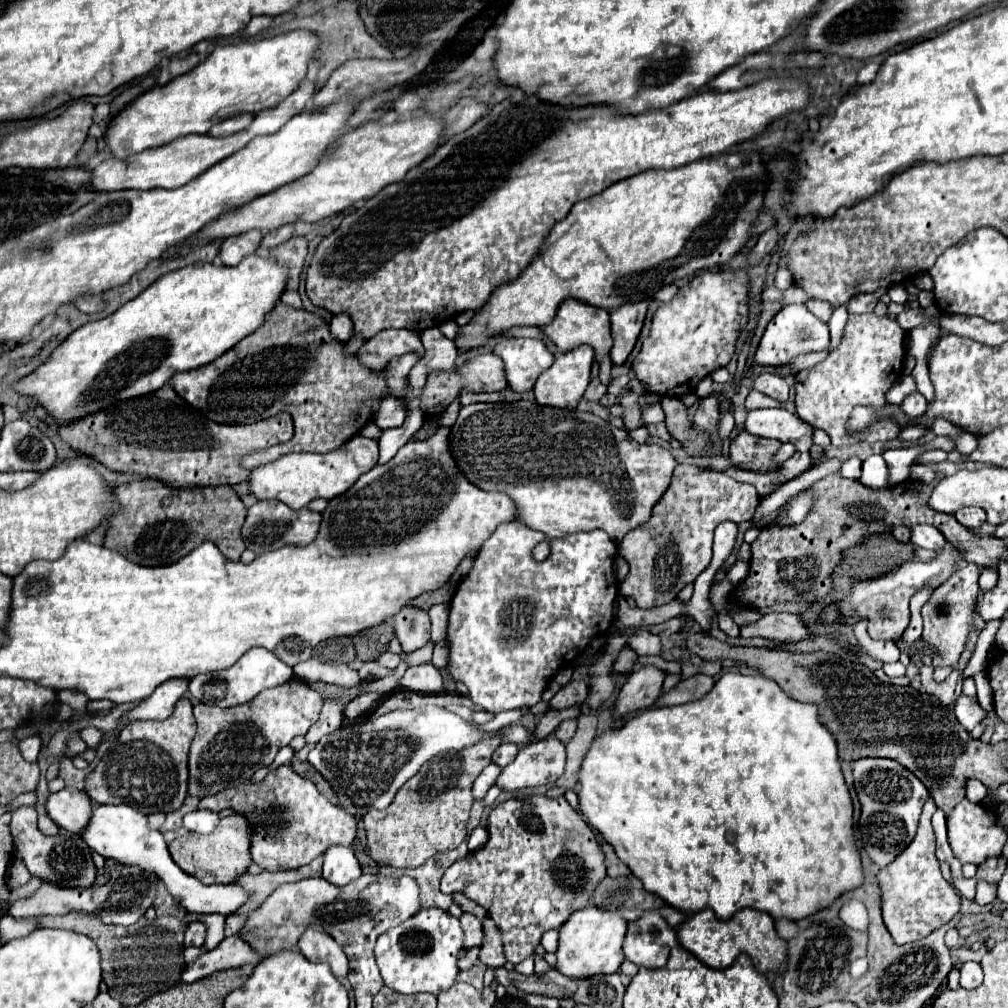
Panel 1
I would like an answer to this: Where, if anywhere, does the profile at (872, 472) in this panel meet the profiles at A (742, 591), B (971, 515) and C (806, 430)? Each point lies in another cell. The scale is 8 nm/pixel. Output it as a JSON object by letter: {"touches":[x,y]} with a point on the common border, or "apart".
{"A":{"touches":[870,486]},"B":"apart","C":"apart"}

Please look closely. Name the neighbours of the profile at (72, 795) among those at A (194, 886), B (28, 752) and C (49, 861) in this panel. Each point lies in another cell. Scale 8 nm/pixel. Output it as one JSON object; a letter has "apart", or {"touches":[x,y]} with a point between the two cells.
{"A":{"touches":[89,821]},"B":"apart","C":{"touches":[70,832]}}

